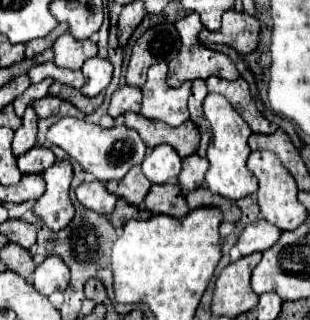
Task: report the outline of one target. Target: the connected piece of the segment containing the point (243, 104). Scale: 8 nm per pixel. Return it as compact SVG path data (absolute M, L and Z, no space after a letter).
M209 77L207 87L209 87L209 91L215 91L215 93L227 97L229 103L235 107L235 111L249 123L253 133L273 133L275 131L273 125L259 113L245 79L227 81L221 77Z

